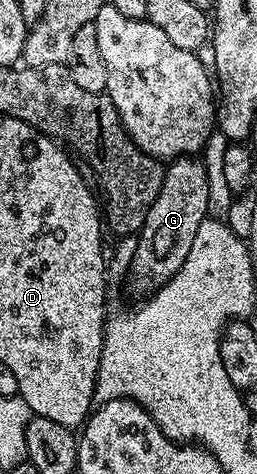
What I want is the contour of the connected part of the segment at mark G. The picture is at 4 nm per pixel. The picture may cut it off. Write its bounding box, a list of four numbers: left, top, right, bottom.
[130,155,208,294]

